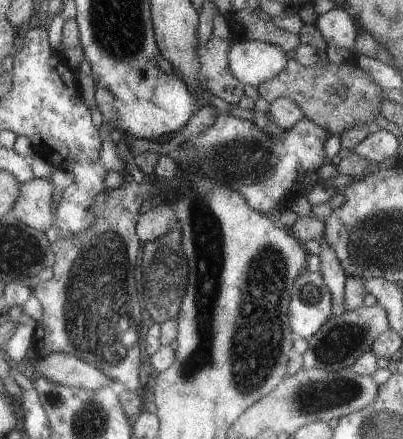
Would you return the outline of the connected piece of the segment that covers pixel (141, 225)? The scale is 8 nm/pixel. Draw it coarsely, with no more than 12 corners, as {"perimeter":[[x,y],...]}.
{"perimeter":[[170,202],[153,203],[134,232],[141,244],[177,225]]}

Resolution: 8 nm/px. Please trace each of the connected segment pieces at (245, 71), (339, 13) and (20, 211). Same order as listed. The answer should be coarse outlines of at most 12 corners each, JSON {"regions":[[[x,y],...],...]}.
{"regions":[[[232,40],[228,72],[243,86],[276,76],[285,52],[258,41]],[[342,9],[321,14],[314,26],[327,45],[347,49],[357,36]],[[49,179],[20,183],[10,212],[44,233],[54,221]]]}

